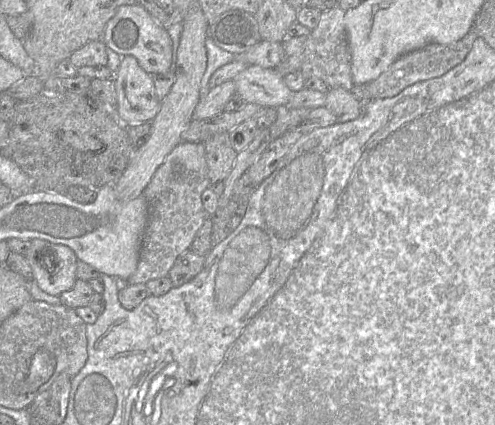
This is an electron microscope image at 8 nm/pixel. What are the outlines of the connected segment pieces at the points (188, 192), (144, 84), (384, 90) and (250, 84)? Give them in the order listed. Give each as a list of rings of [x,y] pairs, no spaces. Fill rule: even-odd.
[[[180,142],[155,171],[142,196],[148,203],[148,220],[139,260],[129,284],[146,284],[169,274],[176,259],[190,249],[193,239],[209,217],[201,195],[210,186],[205,146],[201,142]]]
[[[133,56],[122,57],[113,76],[117,105],[114,116],[123,124],[150,122],[160,110],[154,82]]]
[[[471,29],[463,38],[454,43],[447,45],[431,43],[401,55],[375,80],[367,84],[371,98],[382,99],[394,97],[403,89],[416,82],[442,76],[466,58],[477,38],[477,33],[474,29]]]
[[[250,65],[234,79],[236,93],[247,103],[261,107],[285,108],[292,91],[286,86],[284,77],[274,68]]]

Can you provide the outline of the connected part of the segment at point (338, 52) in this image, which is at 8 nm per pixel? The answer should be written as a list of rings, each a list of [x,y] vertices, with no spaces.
[[[339,6],[321,11],[317,26],[311,30],[303,51],[300,71],[305,79],[316,77],[323,80],[329,88],[350,90],[354,83],[351,77],[351,53],[344,25],[345,11]]]

